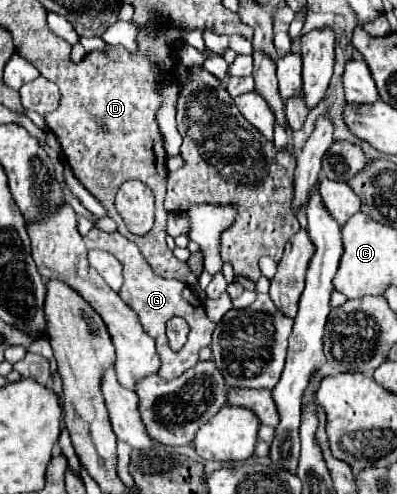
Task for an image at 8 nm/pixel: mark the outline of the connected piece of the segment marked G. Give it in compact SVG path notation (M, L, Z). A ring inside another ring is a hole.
M92 228L84 236L84 240L86 240L88 248L100 248L100 250L112 252L120 260L120 264L124 266L124 284L122 284L118 294L138 314L144 330L156 340L158 356L162 360L158 376L162 376L166 380L172 380L172 378L180 376L184 370L192 368L198 362L198 350L202 346L210 344L210 338L212 338L212 332L214 332L214 326L216 326L212 320L208 320L208 316L204 312L204 304L200 304L198 296L186 284L182 284L178 280L166 280L166 278L160 278L158 274L154 274L152 268L148 266L148 262L144 260L144 256L140 254L138 246L118 232L108 234L108 232L102 232L98 228ZM174 316L182 316L190 326L188 342L184 344L184 348L180 352L170 350L168 338L166 338L166 322Z

